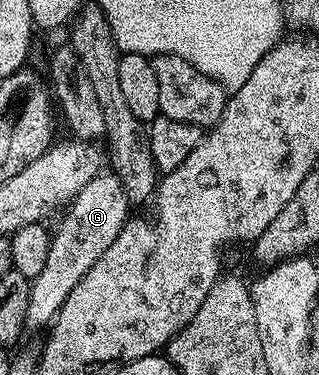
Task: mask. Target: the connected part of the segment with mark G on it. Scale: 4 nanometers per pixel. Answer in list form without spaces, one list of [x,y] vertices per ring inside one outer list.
[[[100,174],[75,195],[69,207],[62,213],[63,221],[59,229],[54,229],[51,245],[49,246],[49,259],[45,262],[45,270],[37,274],[31,281],[31,293],[29,294],[29,310],[25,310],[24,329],[28,333],[35,332],[38,328],[46,329],[55,319],[55,315],[61,310],[65,298],[89,274],[89,270],[113,246],[117,234],[121,234],[123,225],[129,219],[129,201],[125,192],[125,186],[114,174]]]

